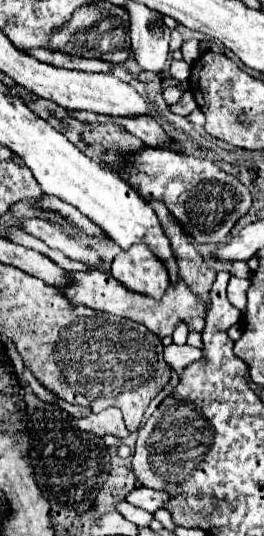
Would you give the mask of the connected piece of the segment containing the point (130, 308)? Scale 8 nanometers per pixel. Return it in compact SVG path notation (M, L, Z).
M100 270L74 272L72 284L66 286L62 292L66 294L66 298L72 304L84 304L94 310L104 310L104 312L112 312L122 318L130 318L134 322L144 324L148 330L152 330L160 338L172 334L176 324L180 324L180 322L188 324L188 328L196 330L196 332L202 332L202 328L204 328L206 304L202 302L202 298L196 298L196 294L190 290L190 286L186 286L186 282L182 278L172 282L160 300L146 298L144 294L134 294L132 290L126 290L118 280L114 280L112 274L104 274Z

